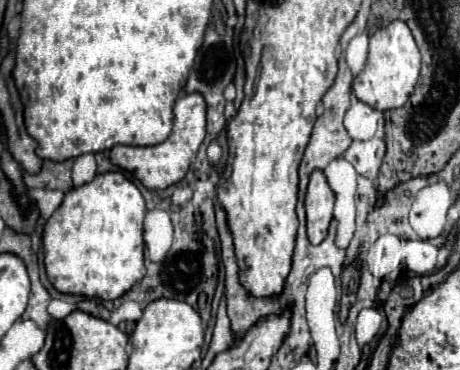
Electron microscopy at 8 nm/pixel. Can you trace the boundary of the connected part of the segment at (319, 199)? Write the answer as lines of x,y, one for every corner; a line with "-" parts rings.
314,170
310,174
310,184
306,192
306,228
308,228
308,240
312,244
320,244
326,234
334,212
334,192
330,190
326,176
322,170

